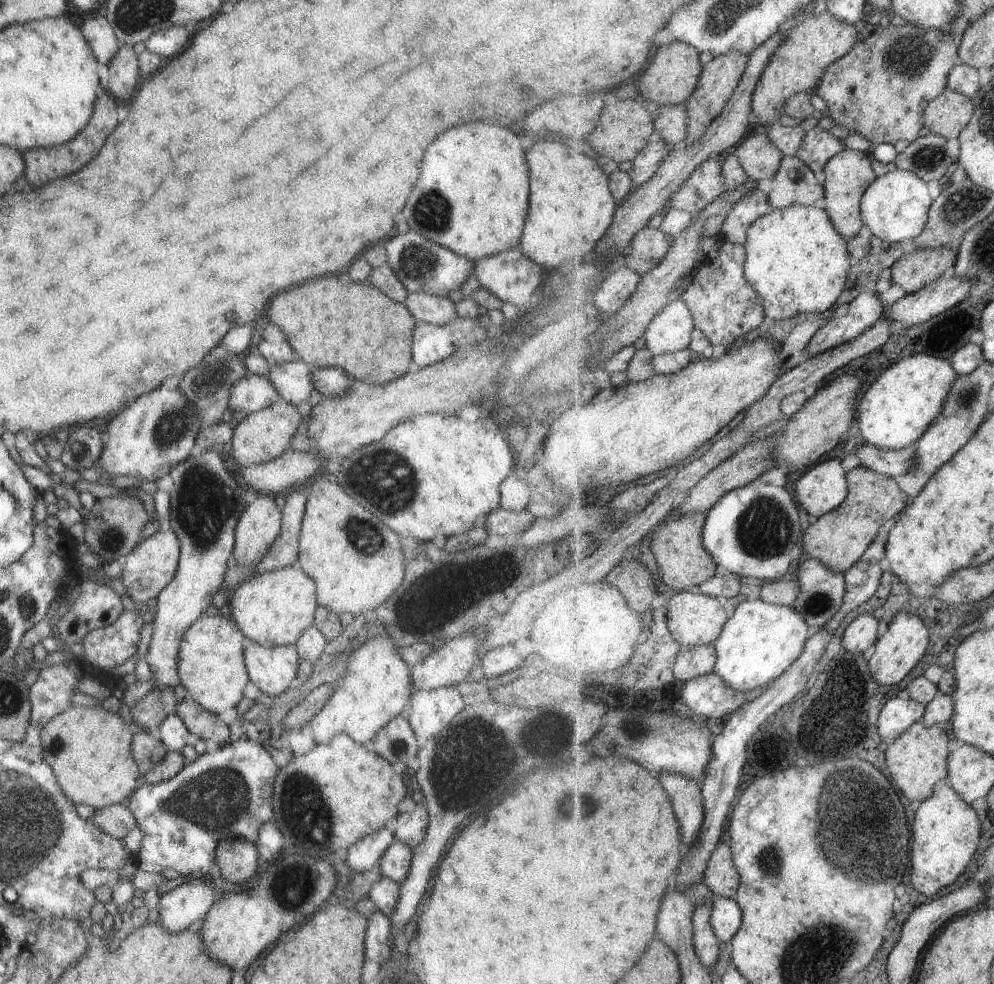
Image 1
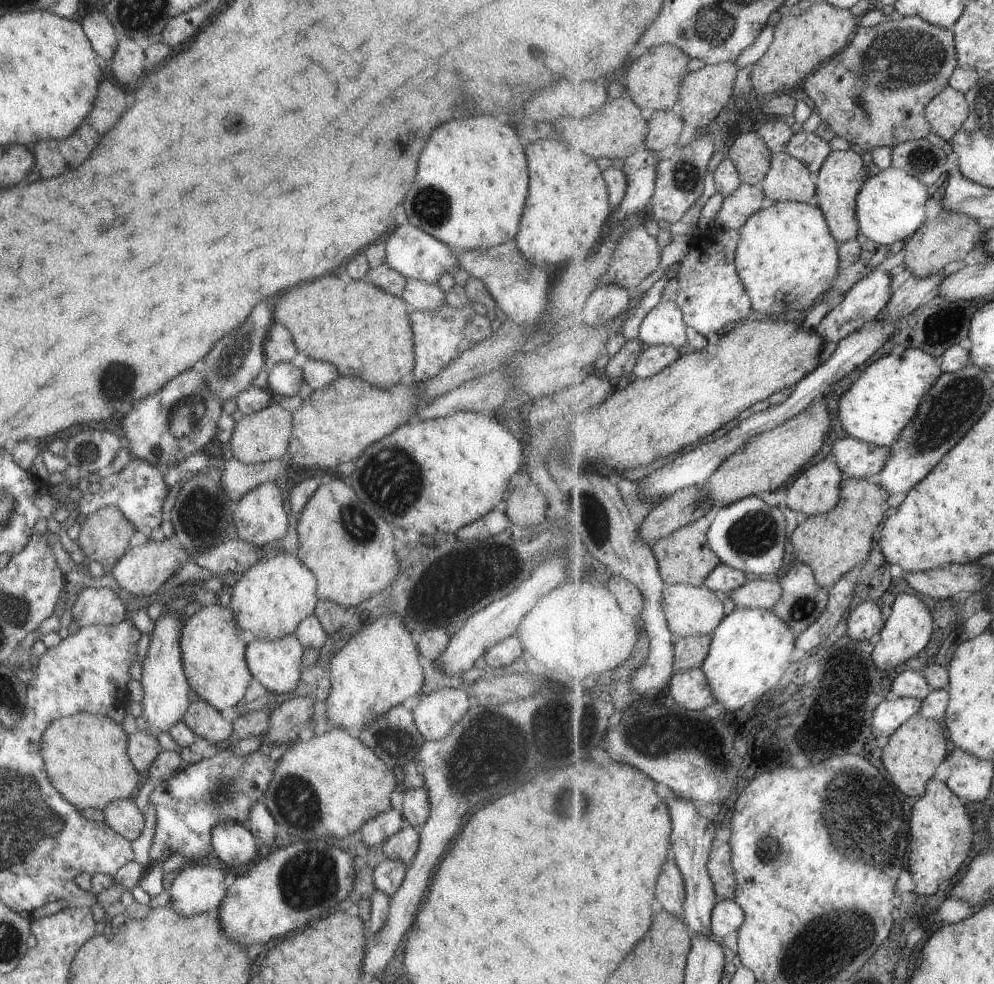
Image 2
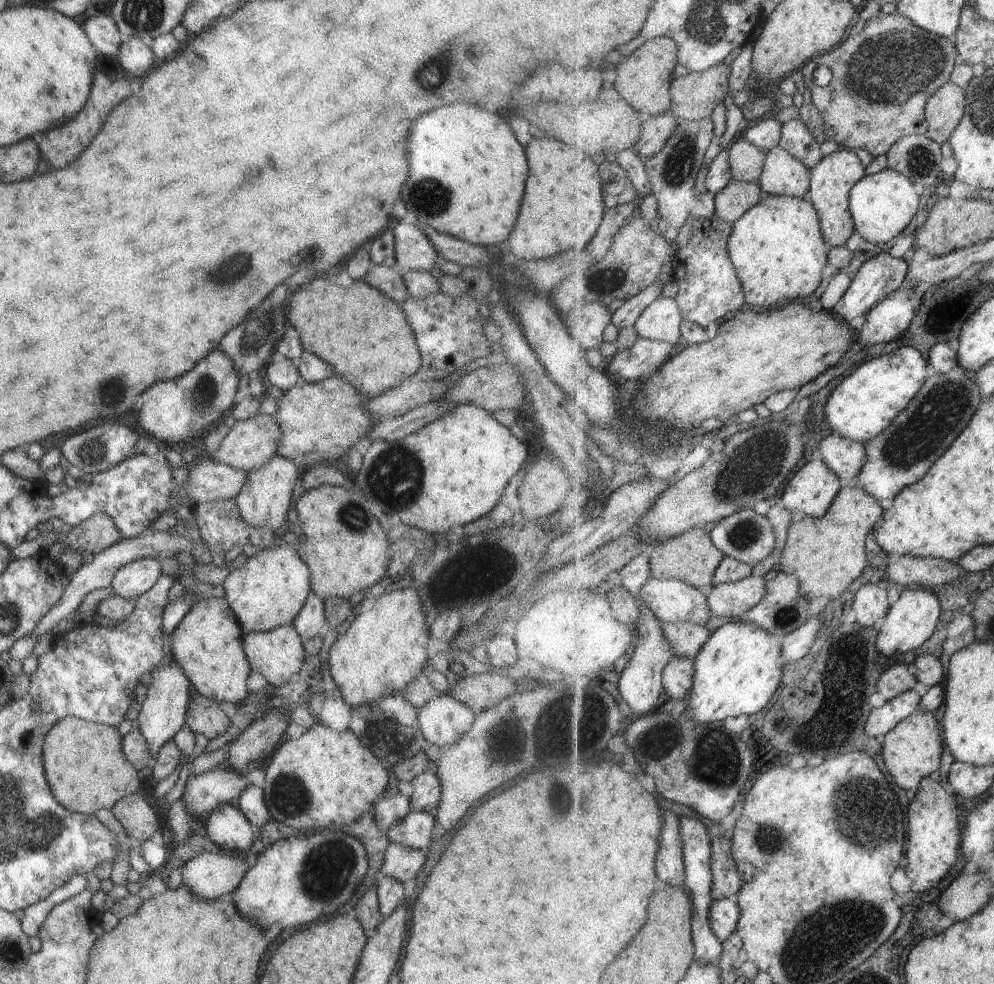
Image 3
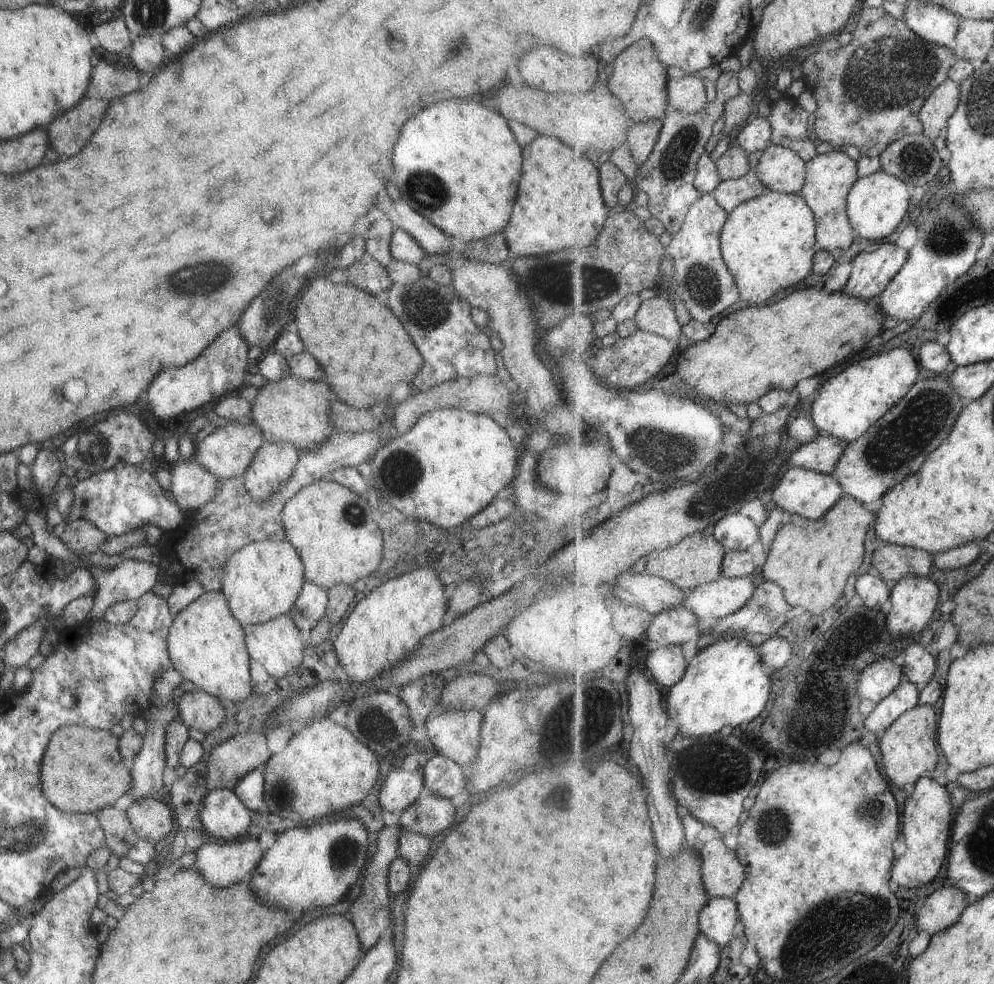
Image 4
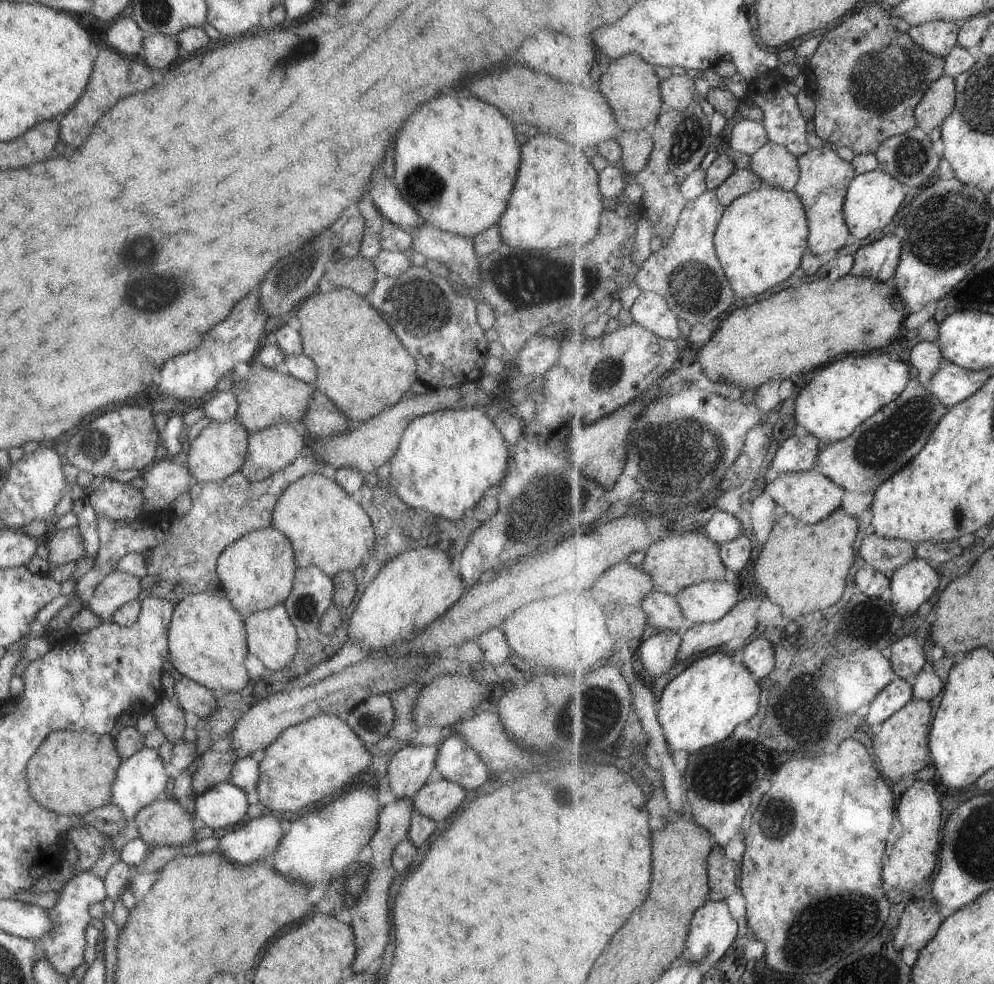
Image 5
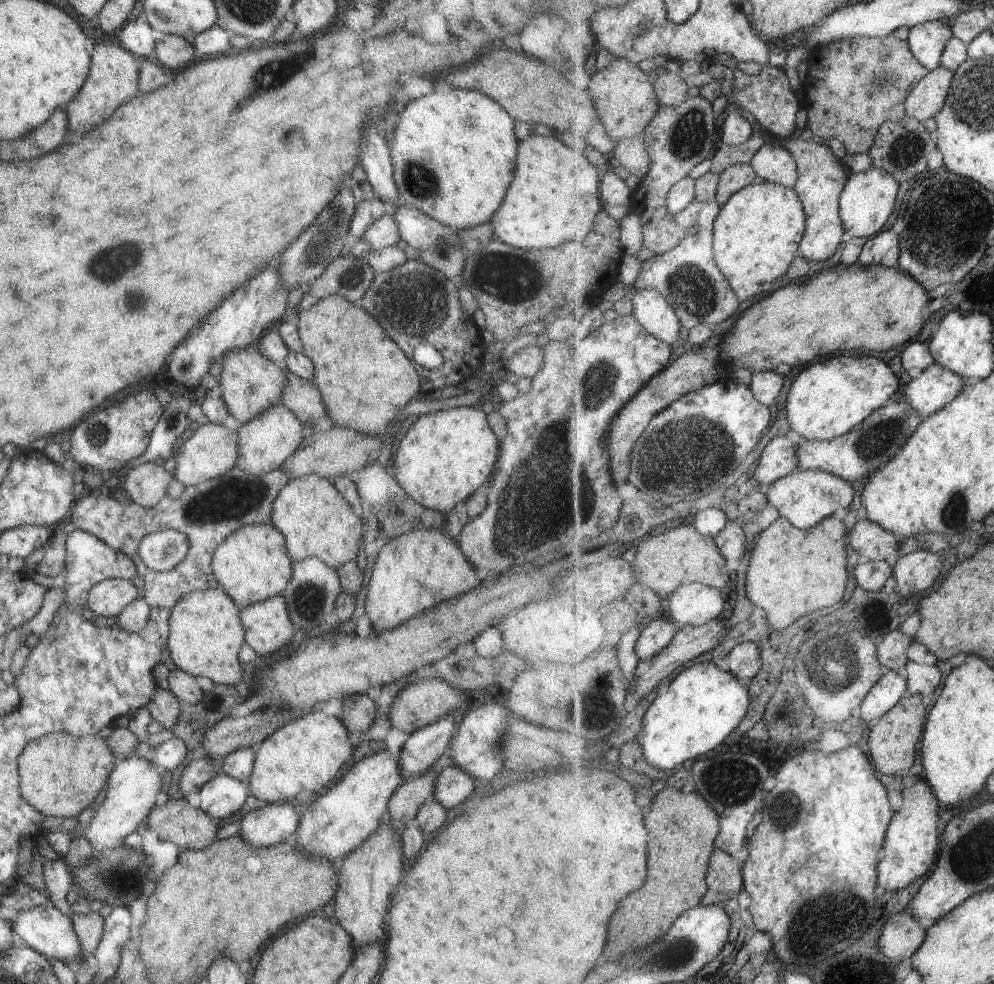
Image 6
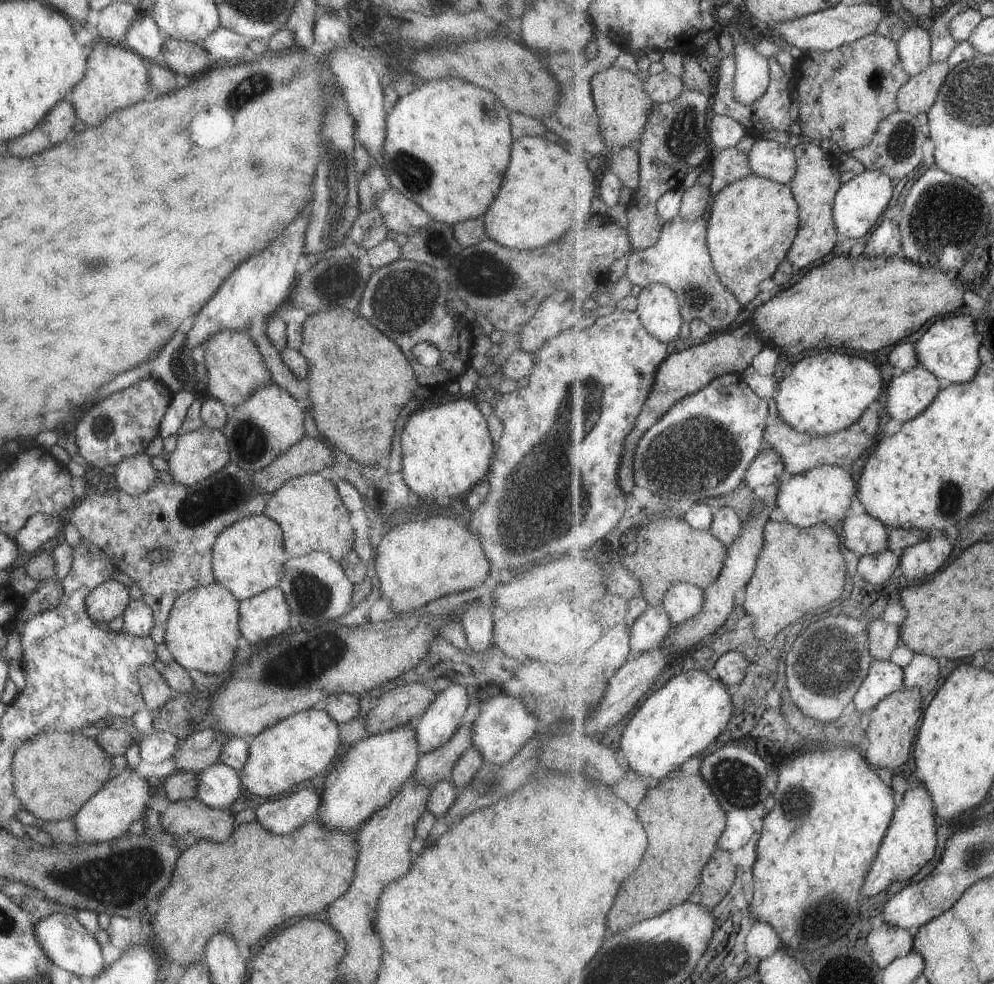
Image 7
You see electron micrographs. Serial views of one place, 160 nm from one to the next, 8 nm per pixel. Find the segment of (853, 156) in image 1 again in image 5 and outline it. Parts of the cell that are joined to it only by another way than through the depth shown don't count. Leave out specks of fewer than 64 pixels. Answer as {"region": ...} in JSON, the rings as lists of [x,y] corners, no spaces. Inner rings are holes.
{"region":[[[827,143],[811,149],[798,158],[800,164],[800,182],[794,191],[801,197],[808,216],[810,228],[809,250],[816,255],[827,250],[841,250],[850,243],[851,229],[845,218],[844,206],[848,188],[858,175],[852,162],[847,162],[837,154],[836,148]]]}

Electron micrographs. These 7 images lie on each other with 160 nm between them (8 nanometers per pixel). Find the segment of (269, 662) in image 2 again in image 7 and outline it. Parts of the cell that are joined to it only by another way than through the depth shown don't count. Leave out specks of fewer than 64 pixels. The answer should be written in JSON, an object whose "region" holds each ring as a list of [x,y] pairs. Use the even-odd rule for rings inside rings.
{"region":[[[279,587],[238,601],[238,629],[249,644],[285,634],[290,612]]]}

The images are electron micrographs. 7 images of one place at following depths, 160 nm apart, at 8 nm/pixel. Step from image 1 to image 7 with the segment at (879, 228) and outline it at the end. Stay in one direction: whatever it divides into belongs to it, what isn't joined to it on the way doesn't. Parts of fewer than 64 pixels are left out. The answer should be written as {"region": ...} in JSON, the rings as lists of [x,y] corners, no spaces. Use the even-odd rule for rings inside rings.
{"region":[[[869,169],[846,182],[837,193],[834,204],[834,221],[836,222],[838,233],[843,238],[849,238],[849,240],[851,238],[857,240],[869,236],[877,228],[877,222],[881,220],[881,216],[887,210],[889,202],[893,200],[895,185],[895,180],[886,172]]]}

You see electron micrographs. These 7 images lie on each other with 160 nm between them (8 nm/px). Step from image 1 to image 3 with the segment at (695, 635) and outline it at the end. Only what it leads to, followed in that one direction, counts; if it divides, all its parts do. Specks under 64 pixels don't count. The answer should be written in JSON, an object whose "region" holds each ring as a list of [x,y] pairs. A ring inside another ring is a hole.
{"region":[[[651,576],[644,586],[636,587],[636,596],[664,623],[683,621],[705,626],[714,616],[708,591],[679,579],[661,580]]]}

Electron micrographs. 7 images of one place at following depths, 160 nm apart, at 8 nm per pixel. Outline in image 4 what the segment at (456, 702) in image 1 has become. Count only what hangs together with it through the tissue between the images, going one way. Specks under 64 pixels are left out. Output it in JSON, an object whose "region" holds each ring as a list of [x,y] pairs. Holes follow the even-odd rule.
{"region":[[[433,707],[423,726],[431,746],[457,764],[467,765],[476,755],[481,711]]]}

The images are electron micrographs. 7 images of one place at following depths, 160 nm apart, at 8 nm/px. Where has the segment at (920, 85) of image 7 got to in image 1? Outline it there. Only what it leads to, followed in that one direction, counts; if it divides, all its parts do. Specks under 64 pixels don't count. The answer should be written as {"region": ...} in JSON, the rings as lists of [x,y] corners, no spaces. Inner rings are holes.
{"region":[[[947,89],[927,106],[926,127],[945,139],[959,139],[975,116],[976,105],[969,96]]]}

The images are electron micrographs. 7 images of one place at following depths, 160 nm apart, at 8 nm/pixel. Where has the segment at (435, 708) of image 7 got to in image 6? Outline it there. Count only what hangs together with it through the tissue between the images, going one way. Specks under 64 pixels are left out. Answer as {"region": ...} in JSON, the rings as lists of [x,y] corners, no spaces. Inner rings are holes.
{"region":[[[445,715],[409,734],[397,757],[403,781],[423,774],[445,752],[457,720],[455,715]]]}

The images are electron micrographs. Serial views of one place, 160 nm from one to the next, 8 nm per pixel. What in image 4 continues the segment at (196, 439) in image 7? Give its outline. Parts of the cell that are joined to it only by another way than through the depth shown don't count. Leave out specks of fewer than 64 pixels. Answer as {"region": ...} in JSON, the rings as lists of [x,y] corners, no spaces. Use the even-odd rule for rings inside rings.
{"region":[[[253,421],[227,424],[227,426],[217,427],[211,434],[197,442],[191,460],[200,464],[218,479],[228,479],[245,472],[255,452],[263,443],[260,428]]]}

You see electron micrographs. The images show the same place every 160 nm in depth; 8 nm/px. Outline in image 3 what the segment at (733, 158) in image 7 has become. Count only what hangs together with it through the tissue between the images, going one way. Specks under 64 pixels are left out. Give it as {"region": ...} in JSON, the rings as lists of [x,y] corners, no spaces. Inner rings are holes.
{"region":[[[745,181],[731,182],[715,195],[715,212],[721,220],[734,225],[748,210],[761,202],[763,190],[760,184]]]}

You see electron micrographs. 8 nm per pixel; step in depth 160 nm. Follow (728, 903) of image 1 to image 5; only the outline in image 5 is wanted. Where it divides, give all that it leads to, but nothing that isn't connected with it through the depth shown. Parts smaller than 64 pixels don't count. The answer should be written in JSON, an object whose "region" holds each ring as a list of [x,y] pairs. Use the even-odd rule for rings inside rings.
{"region":[[[709,900],[695,911],[680,962],[695,961],[703,967],[719,962],[737,940],[737,932],[727,902]]]}

